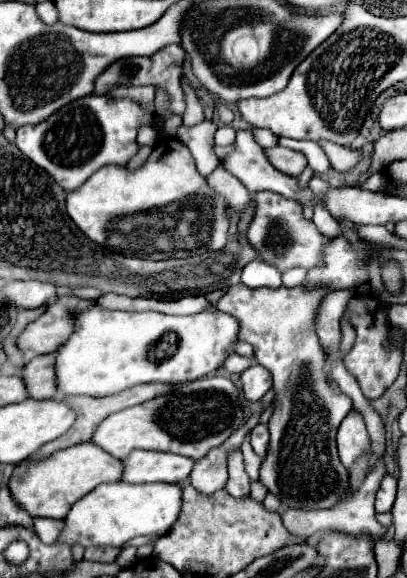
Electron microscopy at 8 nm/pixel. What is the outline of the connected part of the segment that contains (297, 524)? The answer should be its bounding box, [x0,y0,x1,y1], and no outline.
[280,458,386,540]

